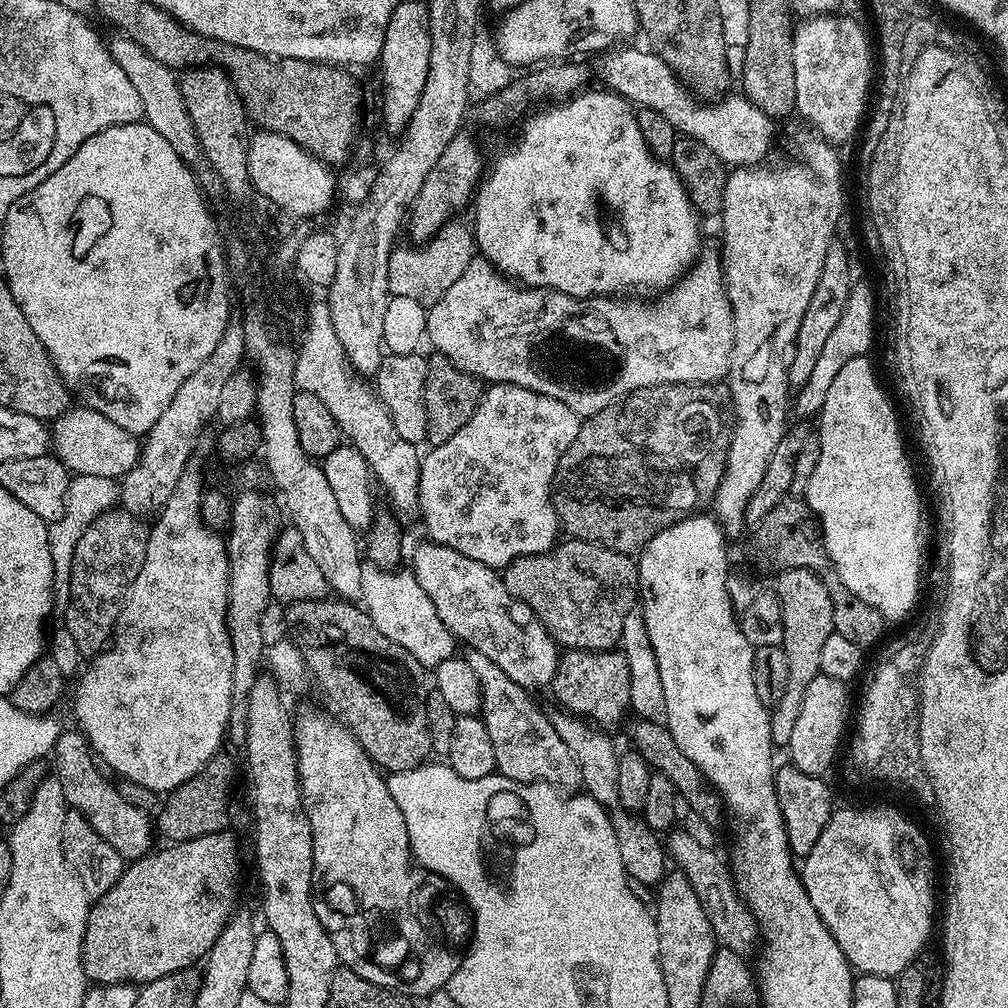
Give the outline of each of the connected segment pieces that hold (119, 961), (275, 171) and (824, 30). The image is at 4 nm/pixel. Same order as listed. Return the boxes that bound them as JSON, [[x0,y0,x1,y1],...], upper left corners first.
[[82,830,240,986],[248,130,338,218],[792,14,874,146]]

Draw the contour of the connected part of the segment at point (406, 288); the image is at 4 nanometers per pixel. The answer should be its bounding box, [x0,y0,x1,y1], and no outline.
[388,219,478,306]

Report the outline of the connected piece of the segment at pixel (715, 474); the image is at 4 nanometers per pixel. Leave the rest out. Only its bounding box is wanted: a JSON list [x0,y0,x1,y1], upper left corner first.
[552,383,736,554]

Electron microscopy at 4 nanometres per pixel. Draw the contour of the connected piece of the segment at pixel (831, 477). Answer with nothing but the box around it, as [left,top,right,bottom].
[806,356,920,622]

